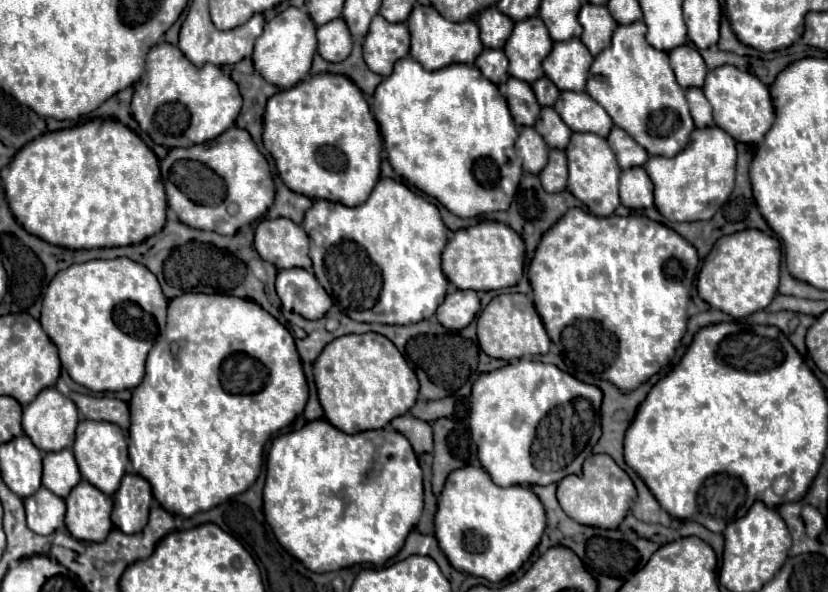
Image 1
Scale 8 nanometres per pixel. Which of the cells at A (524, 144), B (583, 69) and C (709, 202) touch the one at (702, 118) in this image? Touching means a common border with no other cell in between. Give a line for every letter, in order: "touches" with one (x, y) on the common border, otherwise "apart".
A: apart
B: apart
C: touches (704, 126)

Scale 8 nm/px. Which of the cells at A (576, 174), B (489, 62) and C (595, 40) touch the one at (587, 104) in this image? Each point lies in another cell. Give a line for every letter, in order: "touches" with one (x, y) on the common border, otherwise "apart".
A: touches (590, 133)
B: apart
C: apart

